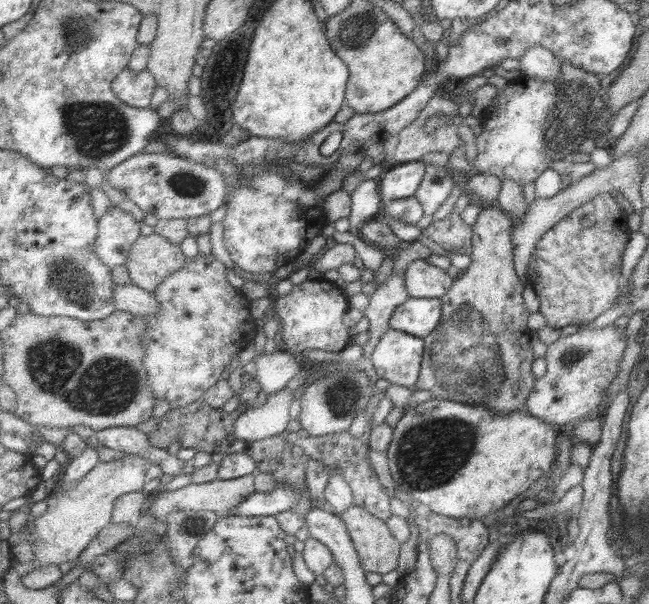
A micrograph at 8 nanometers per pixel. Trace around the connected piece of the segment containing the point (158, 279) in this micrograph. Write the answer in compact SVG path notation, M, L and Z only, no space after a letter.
M146 232L138 239L128 266L134 283L155 293L166 279L182 270L190 258L182 252L180 243L172 242L157 232Z

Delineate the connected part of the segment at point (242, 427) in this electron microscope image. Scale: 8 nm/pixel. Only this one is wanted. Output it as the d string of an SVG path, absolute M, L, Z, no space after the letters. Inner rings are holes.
M291 390L274 394L262 407L248 410L237 421L235 432L240 440L260 441L281 436L292 424L292 402L296 396Z

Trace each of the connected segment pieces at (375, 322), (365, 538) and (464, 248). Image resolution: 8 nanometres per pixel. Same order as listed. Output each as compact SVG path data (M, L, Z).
M394 271L384 283L377 286L371 296L372 303L368 307L366 317L370 320L369 330L372 336L363 346L364 357L368 359L374 358L378 341L390 329L390 319L395 308L411 297L404 287L404 274L405 272Z
M358 505L348 508L342 516L348 523L354 543L360 557L363 558L363 567L368 572L377 572L383 575L388 574L388 572L398 572L398 568L402 568L402 544L399 544L396 538L392 536L392 532L390 532L385 520L378 518L370 510Z
M455 210L444 220L433 220L423 233L446 250L470 255L473 232Z

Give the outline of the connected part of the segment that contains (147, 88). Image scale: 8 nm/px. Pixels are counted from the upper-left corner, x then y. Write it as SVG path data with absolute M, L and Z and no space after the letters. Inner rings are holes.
M128 68L115 80L113 87L130 106L150 109L158 85L156 76L149 69L138 74Z

